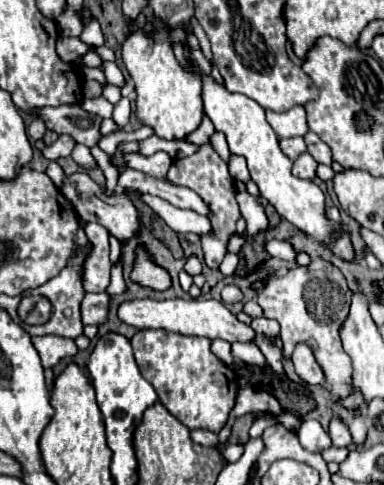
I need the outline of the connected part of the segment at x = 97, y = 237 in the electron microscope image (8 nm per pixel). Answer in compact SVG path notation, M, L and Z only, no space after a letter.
M96 222L86 224L86 236L92 242L92 254L84 265L84 290L102 292L110 284L112 262L108 258L108 230Z

